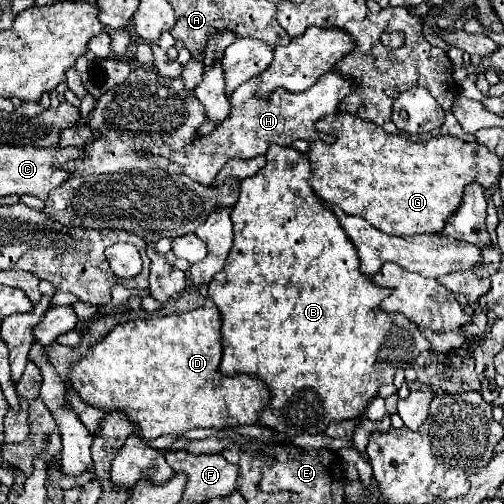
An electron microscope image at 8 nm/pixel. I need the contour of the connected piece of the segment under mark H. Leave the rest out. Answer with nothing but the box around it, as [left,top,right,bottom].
[168,71,354,185]

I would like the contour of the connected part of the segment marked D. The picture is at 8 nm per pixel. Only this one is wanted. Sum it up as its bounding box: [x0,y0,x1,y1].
[70,305,268,439]

